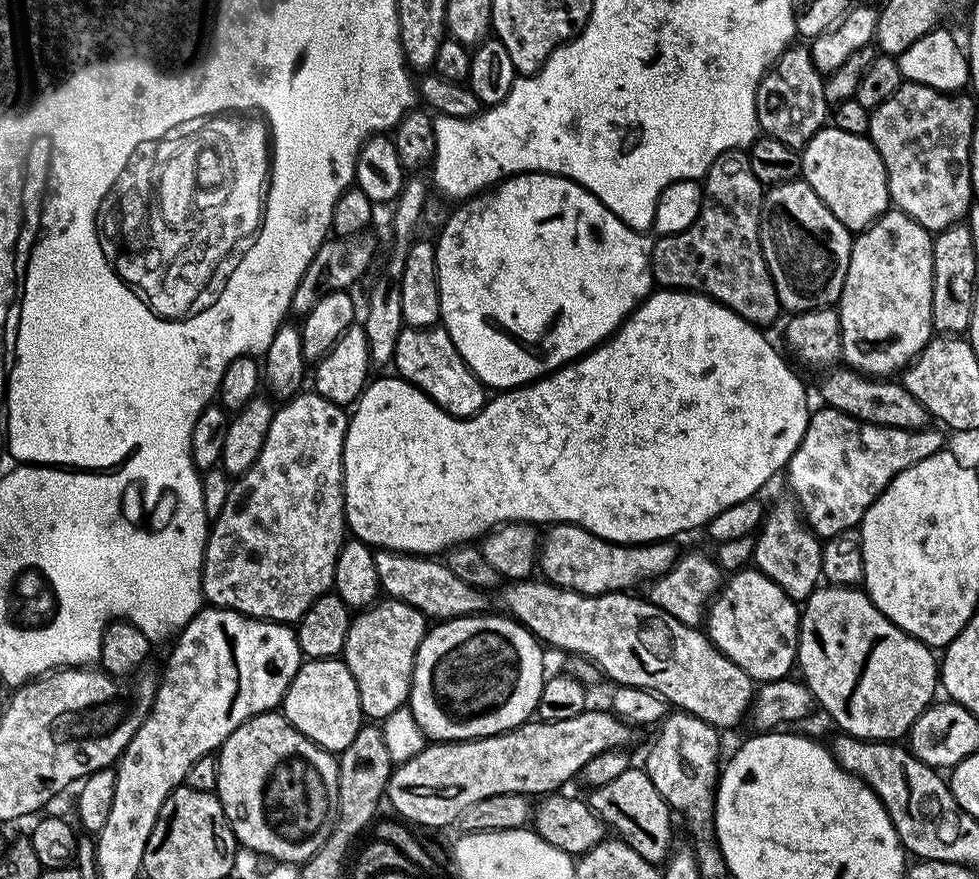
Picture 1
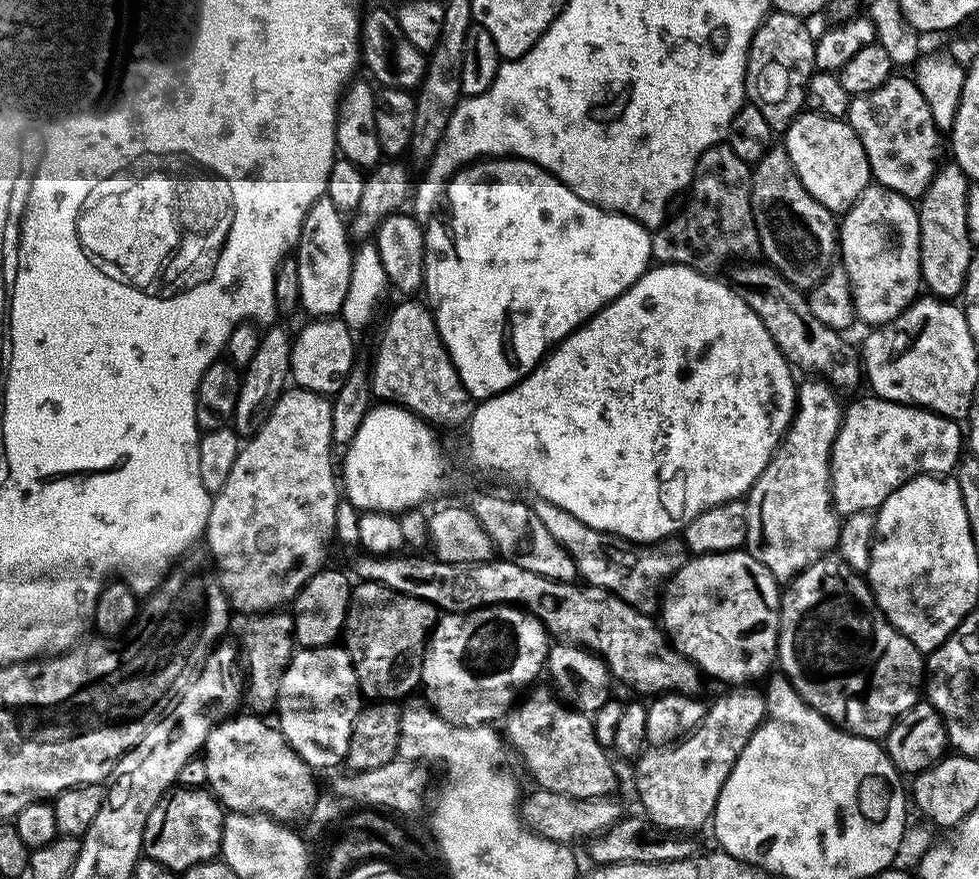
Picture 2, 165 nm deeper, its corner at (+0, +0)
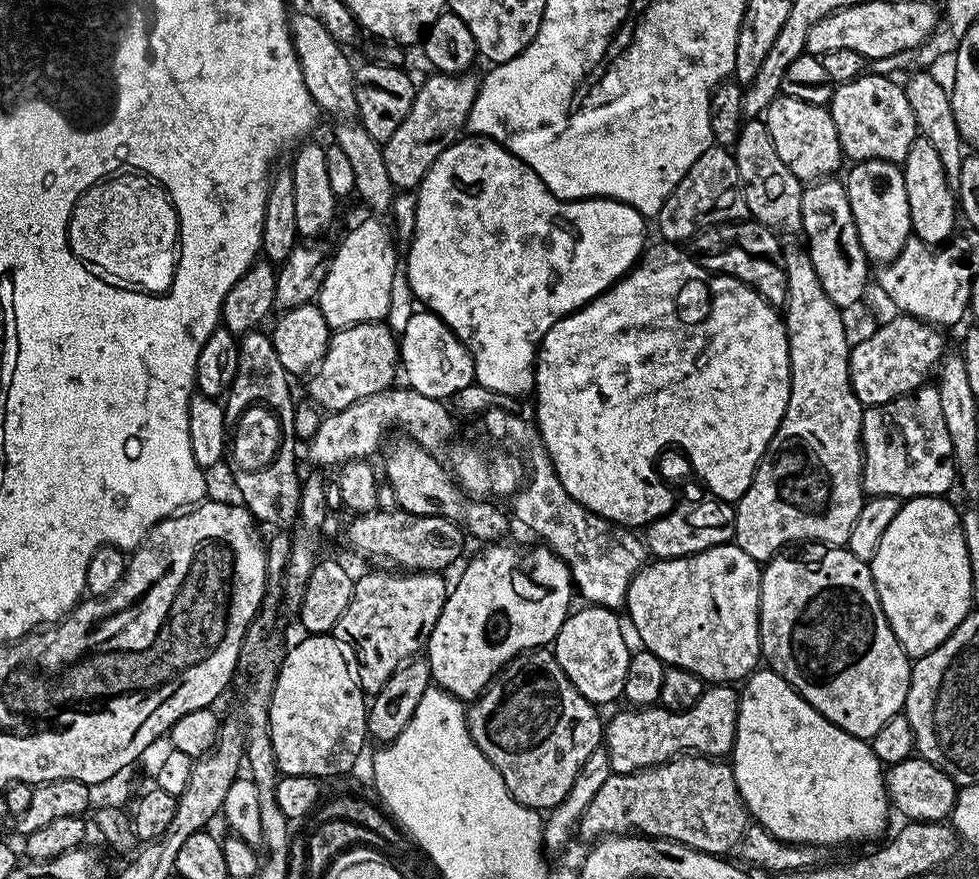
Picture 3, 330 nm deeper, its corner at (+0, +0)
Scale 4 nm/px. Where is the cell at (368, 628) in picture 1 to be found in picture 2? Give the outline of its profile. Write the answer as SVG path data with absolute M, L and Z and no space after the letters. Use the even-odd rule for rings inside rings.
M360 582L351 589L342 644L348 649L365 701L400 702L421 687L424 649L437 619L438 610L430 602L395 592L386 585Z

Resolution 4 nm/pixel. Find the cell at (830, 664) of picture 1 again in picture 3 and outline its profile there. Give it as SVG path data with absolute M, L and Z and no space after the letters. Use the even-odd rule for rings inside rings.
M832 546L825 552L828 553L817 564L803 564L800 560L791 560L790 557L784 556L785 554L777 554L763 565L760 574L760 650L766 664L768 660L767 667L778 673L810 707L821 712L830 723L846 730L851 736L857 736L859 740L871 741L872 736L878 734L878 730L882 730L886 722L890 722L890 718L903 713L912 677L912 664L910 657L902 650L898 638L894 638L894 630L890 630L890 622L886 622L886 614L880 605L869 561L854 558L854 554L844 546Z

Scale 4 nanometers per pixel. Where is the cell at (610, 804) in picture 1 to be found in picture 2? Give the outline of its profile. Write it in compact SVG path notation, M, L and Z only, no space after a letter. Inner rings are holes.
M551 687L535 688L502 720L503 739L509 749L513 748L520 755L525 770L532 775L533 785L570 798L612 796L616 788L616 772L612 769L609 753L594 734L592 716L567 707L554 695Z

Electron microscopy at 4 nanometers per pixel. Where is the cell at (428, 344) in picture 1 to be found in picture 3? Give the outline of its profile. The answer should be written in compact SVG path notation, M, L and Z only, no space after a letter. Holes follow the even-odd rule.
M377 322L375 324L359 324L349 328L341 328L333 331L332 341L328 344L328 353L322 358L322 362L317 364L314 374L307 377L308 392L311 403L319 406L325 413L334 413L346 410L359 400L369 398L372 394L386 391L397 383L398 365L400 361L400 345L397 333L392 333L387 328L387 323Z

